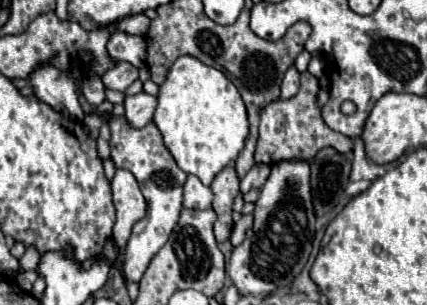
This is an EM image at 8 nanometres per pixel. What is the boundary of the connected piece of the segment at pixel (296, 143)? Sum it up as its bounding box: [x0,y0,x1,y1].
[256,71,352,163]

